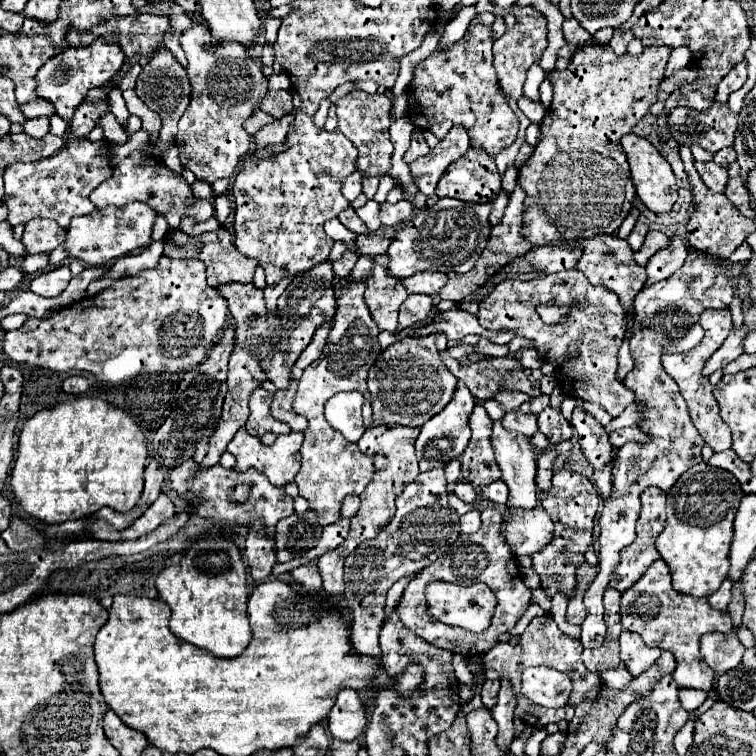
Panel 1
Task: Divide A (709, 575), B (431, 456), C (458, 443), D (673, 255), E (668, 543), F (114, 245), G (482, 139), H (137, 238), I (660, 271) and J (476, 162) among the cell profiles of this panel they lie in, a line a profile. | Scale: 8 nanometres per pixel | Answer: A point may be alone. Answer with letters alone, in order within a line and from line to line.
A E
B C
D I
F H
G
J

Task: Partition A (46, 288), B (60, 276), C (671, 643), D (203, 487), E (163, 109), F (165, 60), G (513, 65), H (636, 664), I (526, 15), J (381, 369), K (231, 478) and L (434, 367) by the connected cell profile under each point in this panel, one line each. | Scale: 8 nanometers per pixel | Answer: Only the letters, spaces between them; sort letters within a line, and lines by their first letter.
A B
C
D K
E F
G I
H
J L

